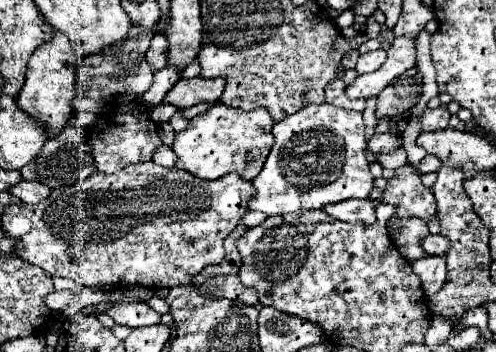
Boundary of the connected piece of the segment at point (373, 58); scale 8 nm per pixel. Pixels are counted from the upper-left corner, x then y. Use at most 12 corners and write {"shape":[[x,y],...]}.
{"shape":[[383,49],[363,53],[357,73],[371,73],[385,63]]}

